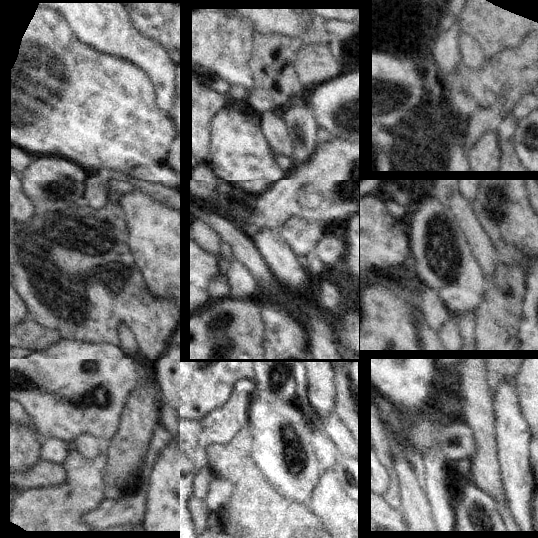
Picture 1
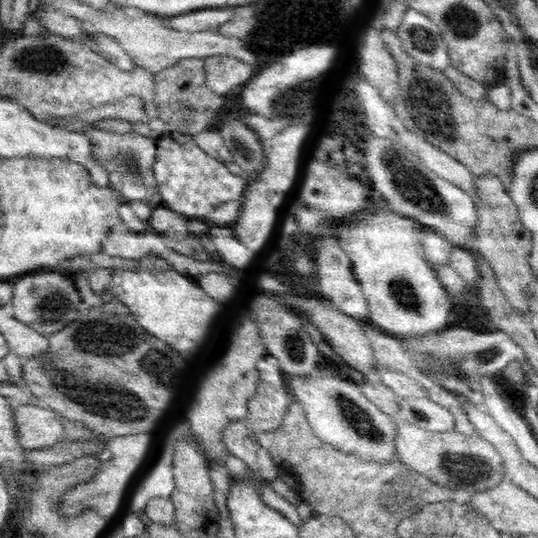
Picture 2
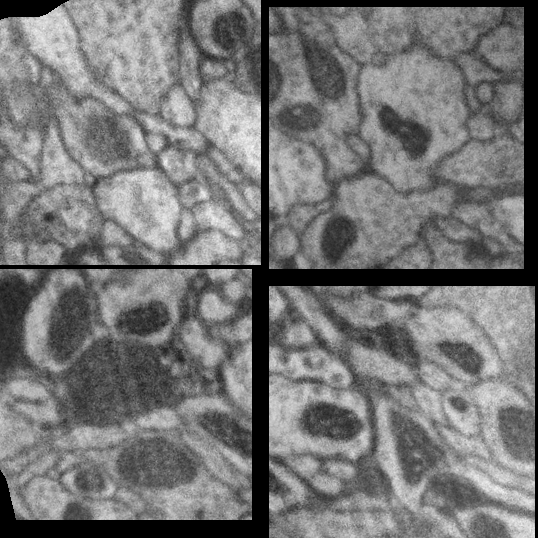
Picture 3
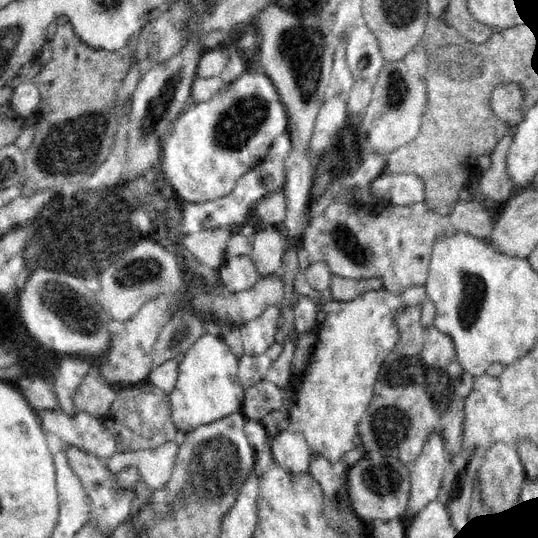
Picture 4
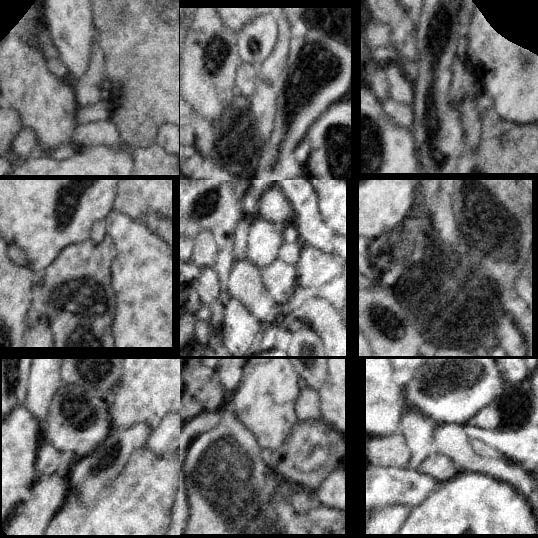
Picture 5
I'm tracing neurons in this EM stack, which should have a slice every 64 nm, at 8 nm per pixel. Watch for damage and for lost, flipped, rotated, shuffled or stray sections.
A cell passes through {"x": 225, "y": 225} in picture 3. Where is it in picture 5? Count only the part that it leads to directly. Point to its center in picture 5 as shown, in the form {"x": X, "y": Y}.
{"x": 239, "y": 329}

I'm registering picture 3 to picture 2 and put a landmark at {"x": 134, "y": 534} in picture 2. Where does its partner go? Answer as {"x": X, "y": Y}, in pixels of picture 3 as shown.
{"x": 490, "y": 92}

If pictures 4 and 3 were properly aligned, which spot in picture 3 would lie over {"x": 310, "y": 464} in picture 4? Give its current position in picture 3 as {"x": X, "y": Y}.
{"x": 182, "y": 80}

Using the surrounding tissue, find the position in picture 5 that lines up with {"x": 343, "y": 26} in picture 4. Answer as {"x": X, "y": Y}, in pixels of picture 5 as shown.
{"x": 289, "y": 25}

